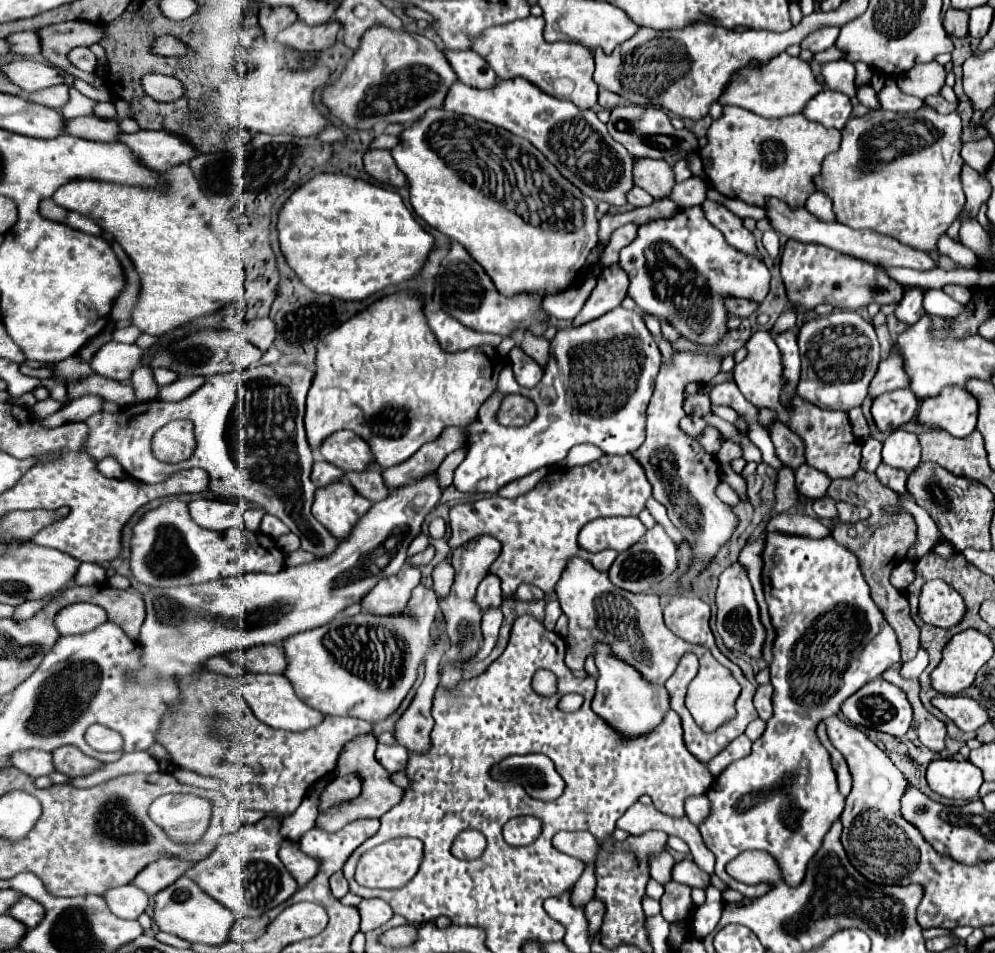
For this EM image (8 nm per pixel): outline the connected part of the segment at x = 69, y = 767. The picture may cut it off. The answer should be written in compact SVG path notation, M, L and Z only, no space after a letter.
M64 746L64 748L54 750L52 758L54 758L56 770L62 772L62 774L66 774L66 776L70 776L70 778L92 774L94 770L98 770L98 768L104 766L98 760L82 754L78 748L72 748L72 746Z

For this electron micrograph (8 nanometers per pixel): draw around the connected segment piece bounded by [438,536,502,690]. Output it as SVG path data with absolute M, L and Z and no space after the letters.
M480 536L474 542L468 542L466 546L460 546L454 550L454 558L452 558L452 566L456 570L454 586L446 598L440 598L440 612L444 614L444 626L446 626L446 634L450 640L450 648L446 650L442 662L440 662L442 670L440 670L440 684L438 686L444 690L454 690L464 680L462 678L464 666L482 646L480 608L474 602L474 594L476 594L476 588L482 582L482 578L488 574L490 564L498 558L500 550L502 550L500 542L492 536Z

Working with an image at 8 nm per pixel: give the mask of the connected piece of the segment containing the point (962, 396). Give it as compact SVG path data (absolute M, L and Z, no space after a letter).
M946 386L938 396L922 398L916 416L922 426L964 438L976 428L978 402L962 386Z

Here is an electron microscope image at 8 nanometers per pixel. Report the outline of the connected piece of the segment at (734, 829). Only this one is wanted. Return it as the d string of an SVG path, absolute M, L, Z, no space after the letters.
M770 532L762 552L762 564L764 594L772 624L776 628L774 660L770 664L774 716L768 720L764 734L752 744L750 756L732 762L716 778L716 788L714 784L708 788L706 796L710 800L710 814L698 826L706 848L716 856L718 878L744 896L760 896L772 888L770 884L748 886L726 874L724 866L744 850L770 852L778 860L784 880L790 886L798 886L803 881L810 858L822 846L822 838L830 830L832 822L840 818L846 800L840 794L830 754L816 736L816 726L822 718L838 714L848 696L858 692L866 682L878 678L884 670L900 660L896 634L870 598L870 588L862 576L858 558L848 548L834 542L832 536L806 538Z

